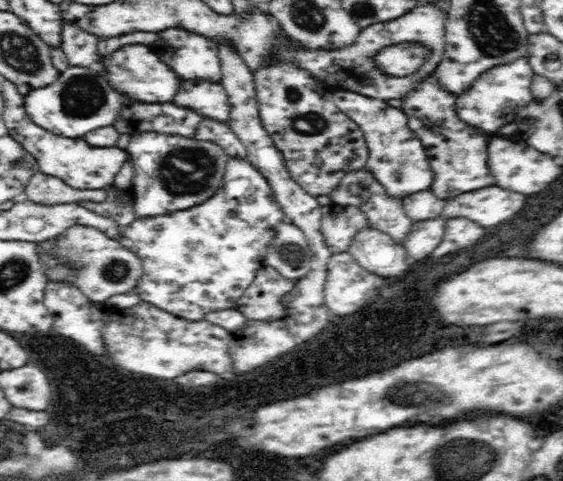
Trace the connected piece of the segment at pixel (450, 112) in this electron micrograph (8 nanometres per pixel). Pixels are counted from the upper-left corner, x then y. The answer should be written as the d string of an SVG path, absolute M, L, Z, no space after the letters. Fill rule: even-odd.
M433 75L419 83L421 85L417 85L413 93L409 91L407 97L403 95L401 100L407 117L417 117L425 121L425 123L409 123L409 127L423 141L423 146L429 155L429 163L435 171L430 190L437 198L445 200L469 191L497 185L493 183L493 177L487 165L487 137L481 135L477 129L469 127L467 123L463 123L455 115L455 95L441 91L438 79Z

